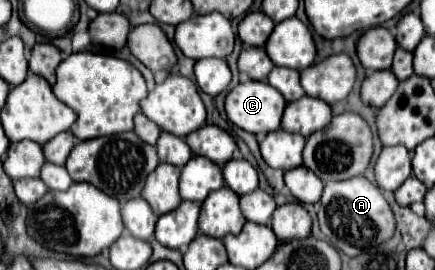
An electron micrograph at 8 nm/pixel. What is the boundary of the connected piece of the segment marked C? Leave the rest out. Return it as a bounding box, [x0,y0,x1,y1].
[226,82,284,134]

